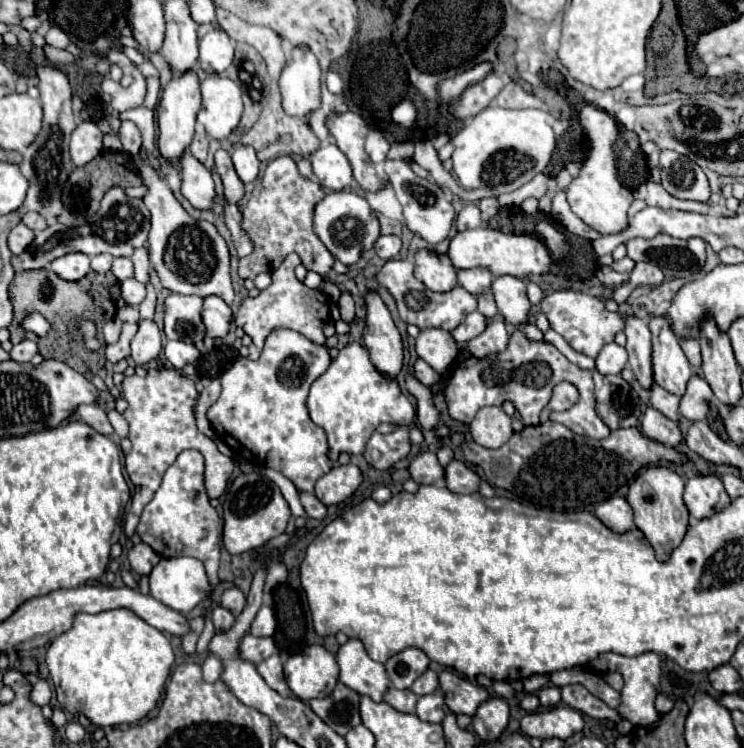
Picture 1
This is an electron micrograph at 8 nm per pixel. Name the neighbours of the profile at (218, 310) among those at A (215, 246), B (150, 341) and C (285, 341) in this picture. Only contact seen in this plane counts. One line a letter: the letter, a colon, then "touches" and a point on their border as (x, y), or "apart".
A: touches (217, 296)
B: apart
C: apart

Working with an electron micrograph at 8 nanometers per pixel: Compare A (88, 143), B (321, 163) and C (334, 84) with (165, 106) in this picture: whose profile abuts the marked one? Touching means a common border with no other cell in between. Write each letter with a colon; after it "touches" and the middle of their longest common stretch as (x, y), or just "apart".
A: apart
B: apart
C: apart

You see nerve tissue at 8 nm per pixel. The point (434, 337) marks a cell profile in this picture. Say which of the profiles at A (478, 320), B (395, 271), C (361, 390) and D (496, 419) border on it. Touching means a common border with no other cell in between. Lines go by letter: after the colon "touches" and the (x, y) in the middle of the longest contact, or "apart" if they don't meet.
A: touches (455, 341)
B: touches (435, 327)
C: apart
D: apart

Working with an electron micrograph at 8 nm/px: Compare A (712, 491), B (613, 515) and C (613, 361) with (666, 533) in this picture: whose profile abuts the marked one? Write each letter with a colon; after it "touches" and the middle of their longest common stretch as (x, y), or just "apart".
A: touches (684, 502)
B: touches (632, 511)
C: apart

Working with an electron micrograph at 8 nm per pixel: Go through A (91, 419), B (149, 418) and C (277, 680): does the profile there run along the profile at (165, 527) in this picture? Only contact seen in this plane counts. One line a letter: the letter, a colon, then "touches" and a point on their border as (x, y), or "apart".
A: apart
B: touches (167, 469)
C: apart

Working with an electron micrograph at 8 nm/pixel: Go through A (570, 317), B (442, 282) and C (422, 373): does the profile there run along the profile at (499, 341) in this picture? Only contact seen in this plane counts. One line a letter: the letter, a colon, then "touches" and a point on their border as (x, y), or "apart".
A: apart
B: apart
C: apart

